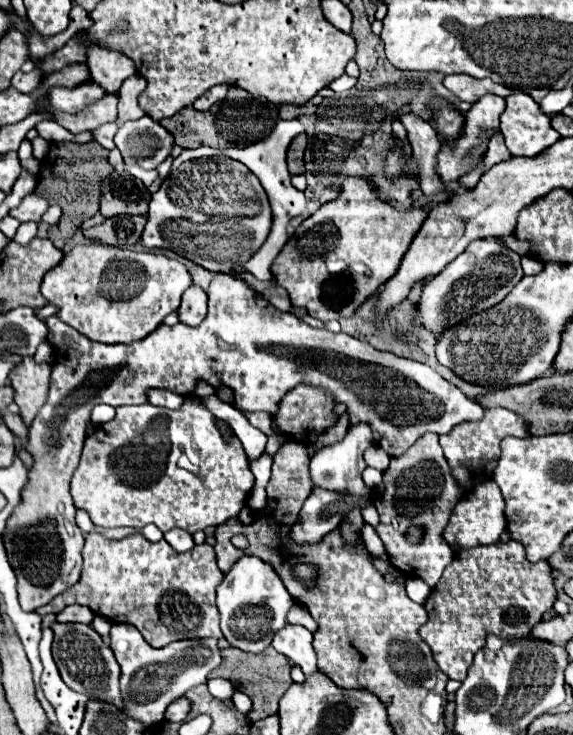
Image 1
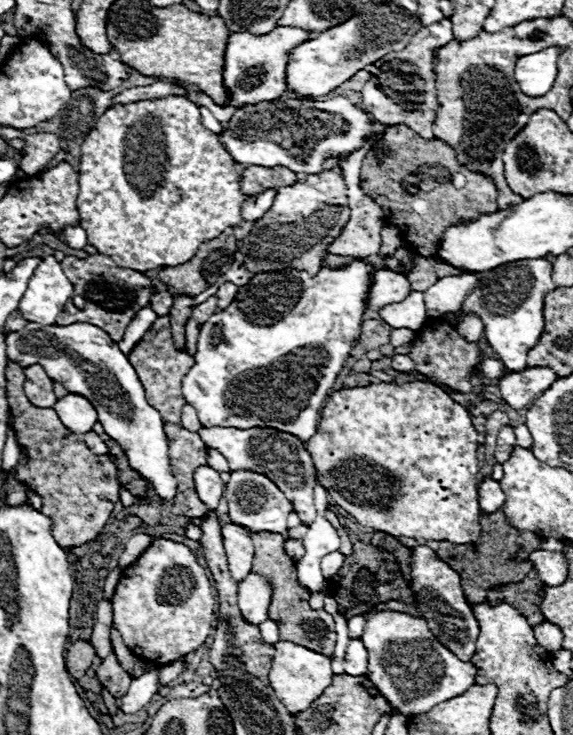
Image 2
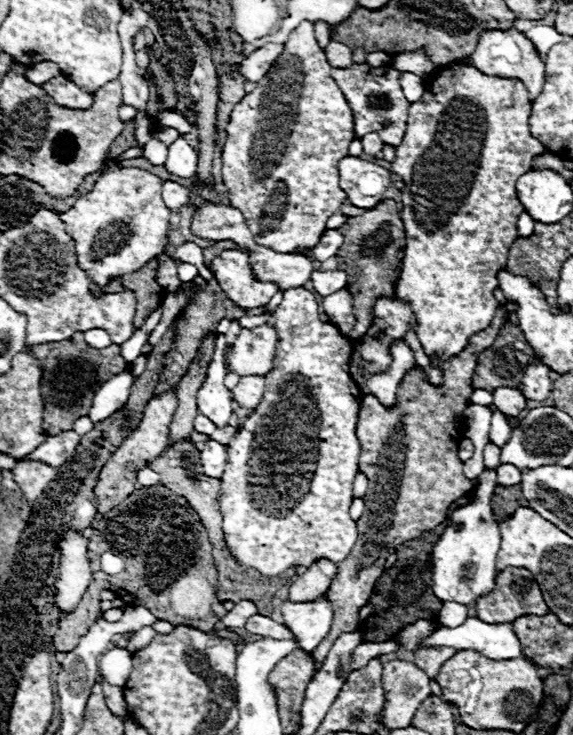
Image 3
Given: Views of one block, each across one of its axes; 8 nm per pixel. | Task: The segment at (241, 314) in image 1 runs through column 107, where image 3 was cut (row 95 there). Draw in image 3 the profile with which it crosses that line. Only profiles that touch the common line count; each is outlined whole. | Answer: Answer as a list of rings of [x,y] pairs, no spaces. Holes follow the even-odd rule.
[[[352,64],[348,68],[332,68],[334,82],[342,90],[346,102],[350,104],[354,116],[354,134],[360,140],[368,132],[378,132],[380,140],[392,148],[402,144],[406,132],[406,118],[408,118],[408,100],[400,88],[400,72],[392,66],[386,68],[370,68],[368,64]],[[384,120],[392,120],[390,128],[382,128]]]

